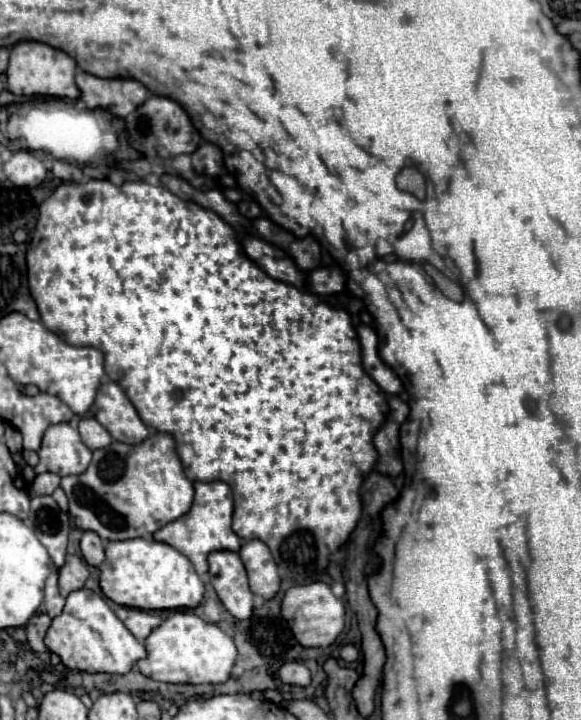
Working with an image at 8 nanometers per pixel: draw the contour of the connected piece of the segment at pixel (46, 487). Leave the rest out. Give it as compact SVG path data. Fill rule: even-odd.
M44 473L44 475L36 475L34 483L32 483L32 491L36 495L52 495L52 491L60 487L60 477L52 475L52 473Z

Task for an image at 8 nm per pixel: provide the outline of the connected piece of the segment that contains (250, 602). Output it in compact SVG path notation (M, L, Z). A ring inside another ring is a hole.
M216 551L208 557L210 583L220 601L236 619L250 619L254 611L254 593L248 587L248 577L242 559L234 551Z

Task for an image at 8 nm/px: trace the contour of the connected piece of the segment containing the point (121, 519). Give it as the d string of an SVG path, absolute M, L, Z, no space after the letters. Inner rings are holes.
M168 433L150 435L138 447L112 441L108 447L94 453L90 467L82 475L62 477L62 489L70 499L70 515L76 527L82 531L96 531L102 539L108 541L150 537L160 527L186 515L194 499L194 483L184 475L182 463L174 449L174 439Z

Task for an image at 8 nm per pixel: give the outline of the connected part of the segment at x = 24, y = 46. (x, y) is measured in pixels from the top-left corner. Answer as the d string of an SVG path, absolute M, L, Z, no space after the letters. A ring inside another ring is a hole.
M22 41L16 43L10 51L10 65L6 71L8 77L8 91L14 95L34 97L34 95L50 95L60 99L78 99L80 89L76 87L76 61L68 57L64 51L48 47L46 43L36 41Z

